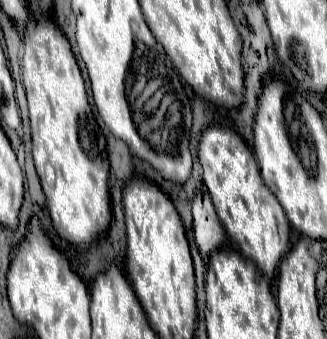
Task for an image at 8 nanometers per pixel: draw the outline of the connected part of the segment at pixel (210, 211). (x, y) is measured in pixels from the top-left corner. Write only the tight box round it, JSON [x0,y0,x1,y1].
[192,192,224,258]

